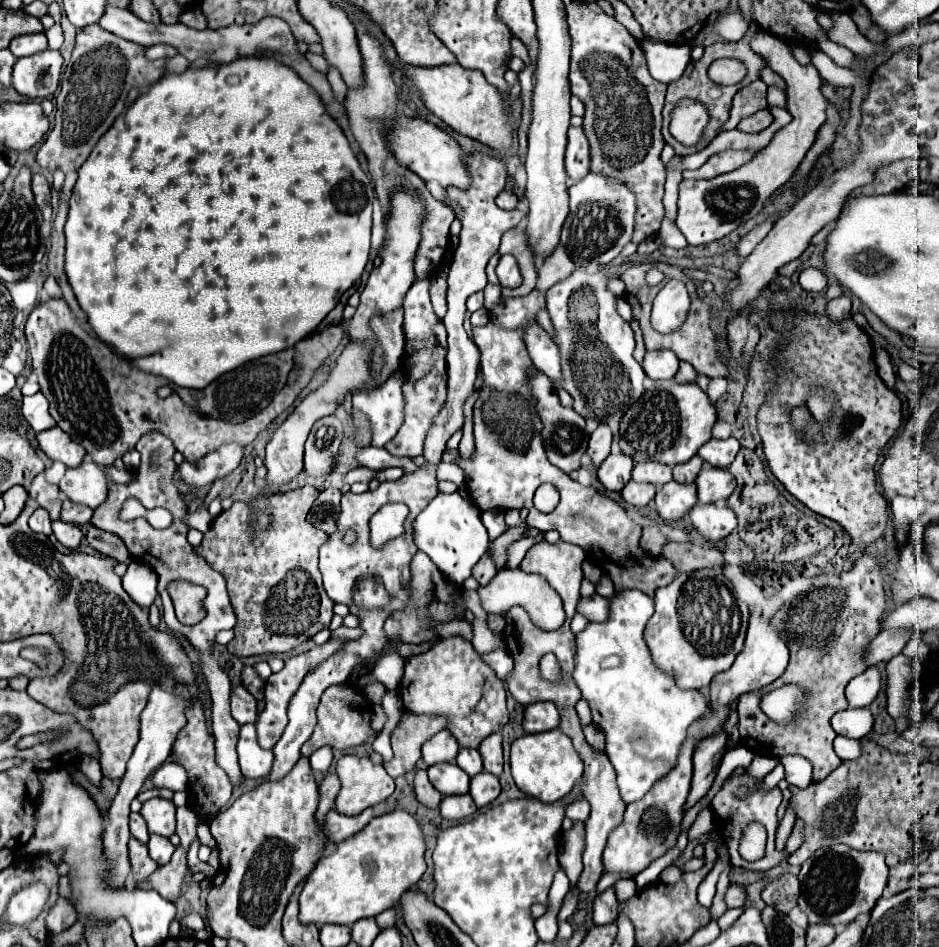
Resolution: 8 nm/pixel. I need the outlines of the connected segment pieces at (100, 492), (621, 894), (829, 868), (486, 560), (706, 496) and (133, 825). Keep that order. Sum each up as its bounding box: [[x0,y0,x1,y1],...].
[[60,460,108,508],[616,880,636,900],[798,844,888,924],[472,554,496,586],[696,466,736,504],[130,814,148,844]]

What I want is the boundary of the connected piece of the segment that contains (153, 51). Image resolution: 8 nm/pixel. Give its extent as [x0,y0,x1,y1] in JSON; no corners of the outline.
[144,44,178,60]

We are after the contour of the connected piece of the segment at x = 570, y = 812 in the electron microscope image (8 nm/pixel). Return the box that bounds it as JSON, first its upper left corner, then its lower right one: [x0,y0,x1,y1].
[565,800,590,822]

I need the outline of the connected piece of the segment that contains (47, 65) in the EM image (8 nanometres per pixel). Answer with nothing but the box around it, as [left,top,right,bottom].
[12,50,64,100]

